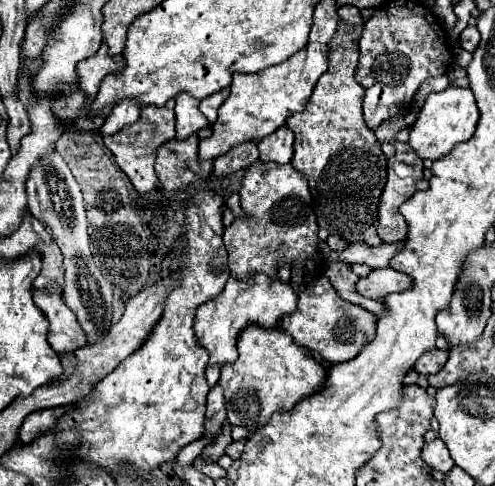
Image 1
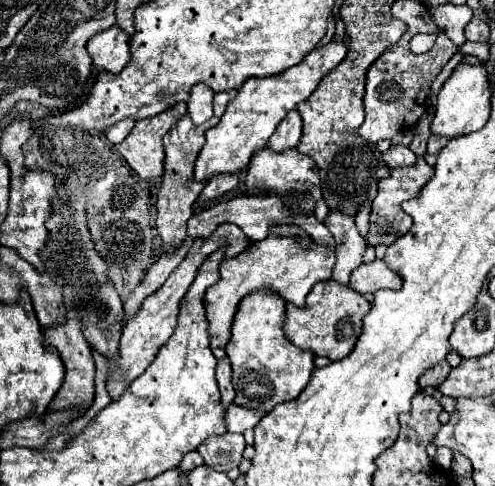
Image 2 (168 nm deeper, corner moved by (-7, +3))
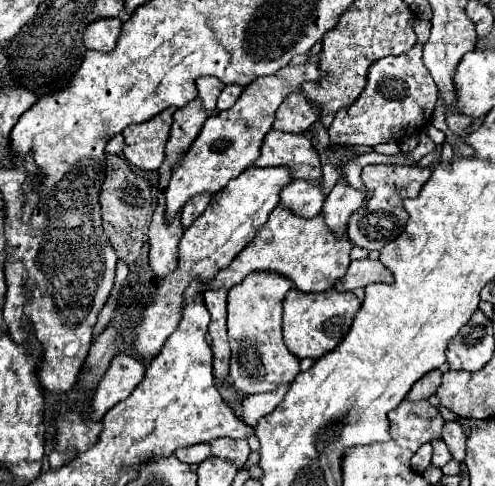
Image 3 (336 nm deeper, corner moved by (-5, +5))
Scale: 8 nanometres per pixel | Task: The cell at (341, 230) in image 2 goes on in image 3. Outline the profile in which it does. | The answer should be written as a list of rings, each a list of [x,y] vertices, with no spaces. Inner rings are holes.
[[[344,179],[336,183],[336,187],[330,191],[324,203],[324,219],[330,225],[330,229],[336,235],[342,235],[346,231],[348,219],[352,211],[362,207],[366,201],[366,195],[354,187],[350,187]]]

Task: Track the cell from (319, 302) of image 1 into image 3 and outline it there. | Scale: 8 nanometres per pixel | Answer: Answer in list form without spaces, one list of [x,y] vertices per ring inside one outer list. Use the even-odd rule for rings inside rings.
[[[298,289],[288,291],[284,299],[284,343],[292,355],[298,359],[318,359],[330,349],[334,349],[348,333],[352,319],[360,307],[360,301],[354,293],[340,293],[336,289],[328,289],[322,293],[302,293]]]

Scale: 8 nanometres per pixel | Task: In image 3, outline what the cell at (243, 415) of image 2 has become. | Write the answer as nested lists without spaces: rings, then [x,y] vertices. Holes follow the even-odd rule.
[[[280,385],[272,393],[260,393],[260,395],[244,397],[242,409],[240,409],[240,419],[248,425],[256,425],[260,417],[272,413],[278,407],[278,403],[284,399],[286,391],[288,391],[288,385]]]

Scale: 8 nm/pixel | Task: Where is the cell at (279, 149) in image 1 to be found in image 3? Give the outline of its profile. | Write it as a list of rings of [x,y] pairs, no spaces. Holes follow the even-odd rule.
[[[294,91],[278,107],[274,127],[288,133],[306,133],[308,127],[318,121],[318,117],[320,109],[306,101],[302,91]]]

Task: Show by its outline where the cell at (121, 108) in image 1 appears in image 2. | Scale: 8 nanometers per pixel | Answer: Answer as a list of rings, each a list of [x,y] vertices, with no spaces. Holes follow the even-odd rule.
[[[124,119],[124,121],[120,121],[120,123],[106,129],[106,139],[110,143],[120,143],[132,131],[134,125],[136,125],[136,119]]]

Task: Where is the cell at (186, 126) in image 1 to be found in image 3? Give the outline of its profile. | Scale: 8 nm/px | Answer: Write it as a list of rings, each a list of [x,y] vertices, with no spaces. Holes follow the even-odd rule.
[[[202,77],[196,81],[198,93],[202,97],[202,105],[204,109],[216,109],[216,99],[224,89],[224,83],[216,77]]]

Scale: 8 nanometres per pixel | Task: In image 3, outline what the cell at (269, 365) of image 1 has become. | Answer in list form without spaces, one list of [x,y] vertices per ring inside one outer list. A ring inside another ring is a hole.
[[[250,273],[240,285],[228,291],[228,339],[230,339],[230,379],[242,395],[276,391],[300,373],[300,359],[282,341],[282,301],[294,287],[278,273]]]

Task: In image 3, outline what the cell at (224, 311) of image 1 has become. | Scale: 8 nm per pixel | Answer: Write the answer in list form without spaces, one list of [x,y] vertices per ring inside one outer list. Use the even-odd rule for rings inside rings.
[[[278,205],[270,213],[266,225],[262,225],[262,229],[256,233],[252,245],[242,249],[242,253],[238,253],[238,257],[234,257],[234,261],[214,277],[210,289],[230,289],[252,271],[276,271],[290,277],[304,293],[322,293],[332,289],[334,283],[346,273],[350,263],[350,249],[350,239],[346,235],[336,237],[326,225],[324,213],[318,213],[312,219],[304,219]]]

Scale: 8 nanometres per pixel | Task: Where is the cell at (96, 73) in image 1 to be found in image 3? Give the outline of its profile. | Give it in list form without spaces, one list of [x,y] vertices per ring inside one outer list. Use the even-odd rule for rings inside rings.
[[[106,17],[92,21],[84,31],[84,47],[108,53],[114,49],[122,21],[118,17]]]

